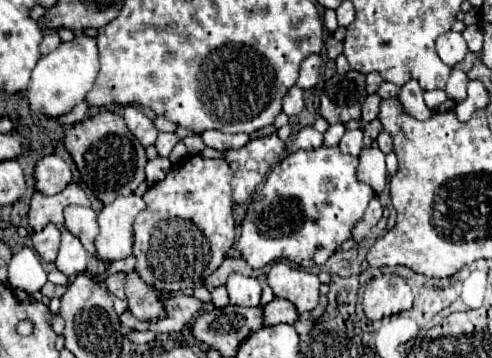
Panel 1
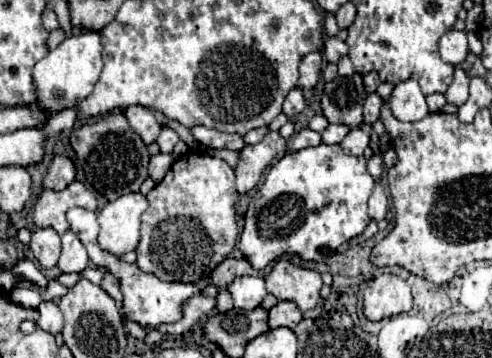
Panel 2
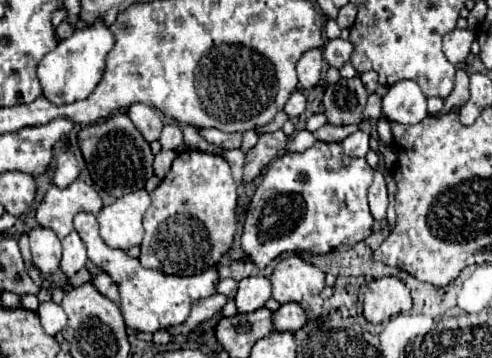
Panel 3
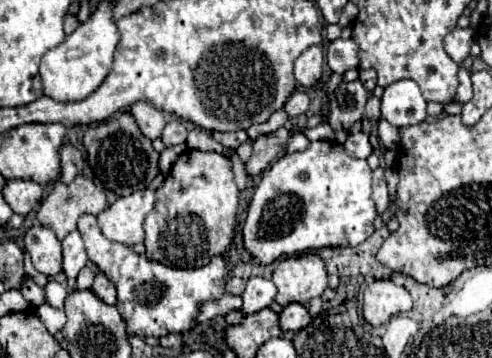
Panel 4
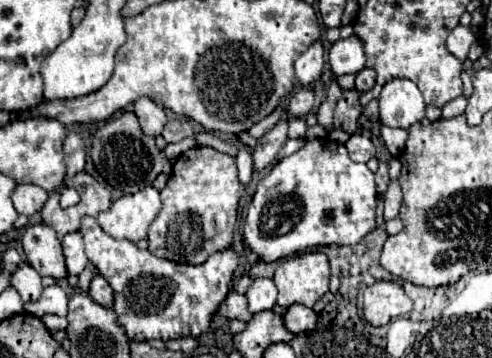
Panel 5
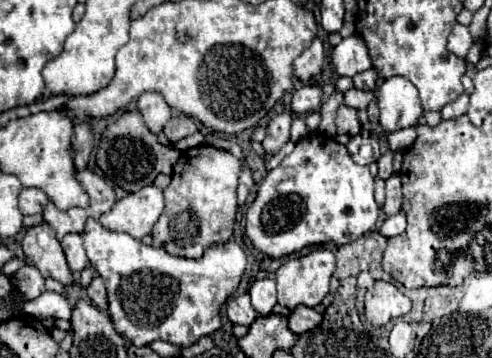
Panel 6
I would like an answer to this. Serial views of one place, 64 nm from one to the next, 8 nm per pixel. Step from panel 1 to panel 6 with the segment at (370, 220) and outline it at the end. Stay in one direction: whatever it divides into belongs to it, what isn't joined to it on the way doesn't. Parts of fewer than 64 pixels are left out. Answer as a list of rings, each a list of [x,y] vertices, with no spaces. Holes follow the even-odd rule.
[[[386,152],[378,160],[378,178],[388,180],[392,176],[392,152]]]

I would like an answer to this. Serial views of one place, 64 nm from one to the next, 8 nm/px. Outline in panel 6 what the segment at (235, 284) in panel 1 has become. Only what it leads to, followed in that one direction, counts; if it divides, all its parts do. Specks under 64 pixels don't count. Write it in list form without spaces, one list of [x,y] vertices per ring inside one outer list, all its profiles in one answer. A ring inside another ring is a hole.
[[[262,278],[262,280],[256,280],[250,290],[248,290],[250,298],[252,298],[252,308],[266,316],[272,312],[272,308],[276,306],[276,282],[274,278]]]

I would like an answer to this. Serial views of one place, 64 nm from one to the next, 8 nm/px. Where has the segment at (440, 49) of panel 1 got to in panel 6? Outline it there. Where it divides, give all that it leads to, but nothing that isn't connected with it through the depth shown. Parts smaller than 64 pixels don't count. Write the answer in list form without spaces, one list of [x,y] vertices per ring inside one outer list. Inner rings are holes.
[[[456,24],[448,36],[448,50],[454,52],[456,56],[460,58],[466,58],[470,46],[472,46],[472,34],[468,30],[468,26],[462,26],[462,24]]]

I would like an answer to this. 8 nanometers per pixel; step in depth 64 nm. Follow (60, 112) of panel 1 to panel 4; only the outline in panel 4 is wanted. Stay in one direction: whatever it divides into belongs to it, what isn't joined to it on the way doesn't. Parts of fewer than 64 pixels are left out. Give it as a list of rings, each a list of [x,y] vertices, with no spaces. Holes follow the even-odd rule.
[[[100,2],[94,14],[80,24],[66,40],[48,50],[40,62],[40,78],[44,86],[44,94],[56,102],[78,102],[90,96],[108,76],[112,66],[112,54],[116,44],[120,42],[120,34],[116,22],[112,18],[112,2]]]

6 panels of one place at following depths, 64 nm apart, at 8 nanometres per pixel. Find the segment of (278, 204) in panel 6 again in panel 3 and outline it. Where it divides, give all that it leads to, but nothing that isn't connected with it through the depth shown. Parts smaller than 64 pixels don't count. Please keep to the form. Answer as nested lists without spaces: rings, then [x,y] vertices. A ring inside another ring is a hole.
[[[316,142],[312,148],[300,154],[286,152],[282,158],[268,166],[246,214],[246,224],[242,232],[242,250],[258,266],[266,268],[272,260],[284,252],[308,252],[308,254],[328,254],[340,244],[356,244],[372,234],[372,214],[368,208],[368,188],[372,184],[374,170],[364,158],[348,158],[338,142],[326,144]]]

